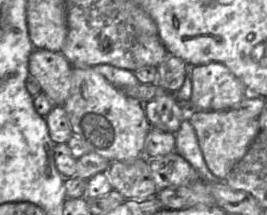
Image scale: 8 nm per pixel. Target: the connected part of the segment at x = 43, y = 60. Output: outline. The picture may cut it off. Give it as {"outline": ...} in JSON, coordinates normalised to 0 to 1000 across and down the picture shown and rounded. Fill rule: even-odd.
{"outline":[[[135,228],[109,265],[124,353],[202,493],[236,493],[266,428],[273,307],[228,242]]]}

